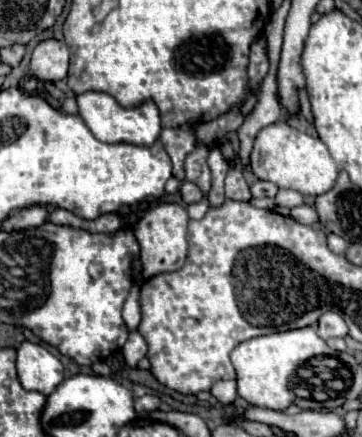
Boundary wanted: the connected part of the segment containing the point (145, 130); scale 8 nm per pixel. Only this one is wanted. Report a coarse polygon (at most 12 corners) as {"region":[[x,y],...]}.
{"region":[[102,91],[76,97],[80,117],[106,143],[152,145],[152,101],[124,109]]}

